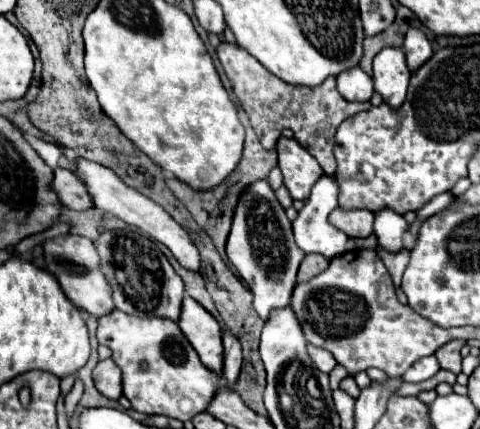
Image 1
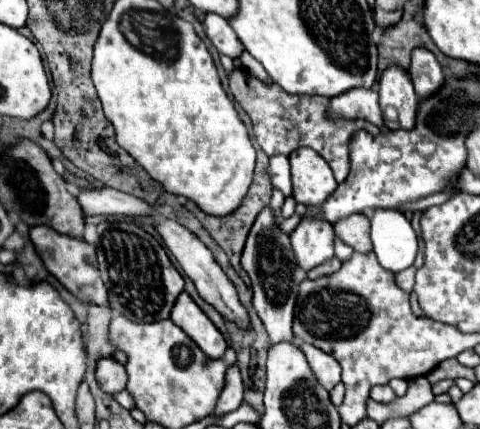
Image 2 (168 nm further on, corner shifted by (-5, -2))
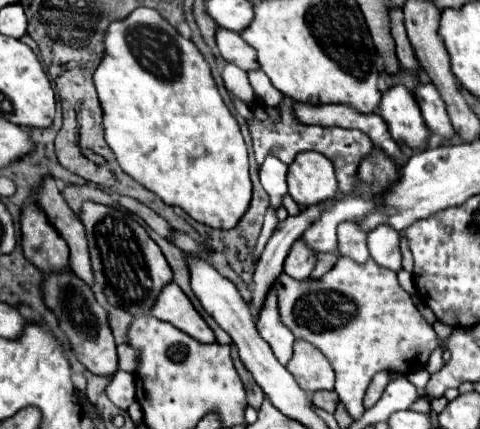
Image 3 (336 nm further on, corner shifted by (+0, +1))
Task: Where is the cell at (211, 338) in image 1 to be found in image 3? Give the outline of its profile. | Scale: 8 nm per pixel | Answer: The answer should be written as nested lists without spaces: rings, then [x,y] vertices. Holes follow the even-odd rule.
[[[169,282],[157,296],[151,314],[161,320],[161,322],[169,322],[175,328],[183,330],[185,334],[211,344],[215,342],[215,334],[213,330],[205,324],[205,320],[199,316],[199,312],[193,308],[191,300],[183,294],[183,290],[175,284]]]

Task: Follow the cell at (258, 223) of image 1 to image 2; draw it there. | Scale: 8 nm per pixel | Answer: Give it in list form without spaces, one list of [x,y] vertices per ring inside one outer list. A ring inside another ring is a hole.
[[[264,207],[256,221],[254,227],[250,229],[250,235],[246,239],[246,247],[240,257],[242,269],[248,273],[252,281],[252,291],[254,291],[254,309],[258,317],[262,319],[270,341],[280,343],[280,341],[292,341],[292,319],[294,319],[294,303],[298,295],[300,283],[306,279],[306,271],[294,263],[294,251],[290,247],[290,235],[286,235],[278,223],[276,215],[270,207]]]

